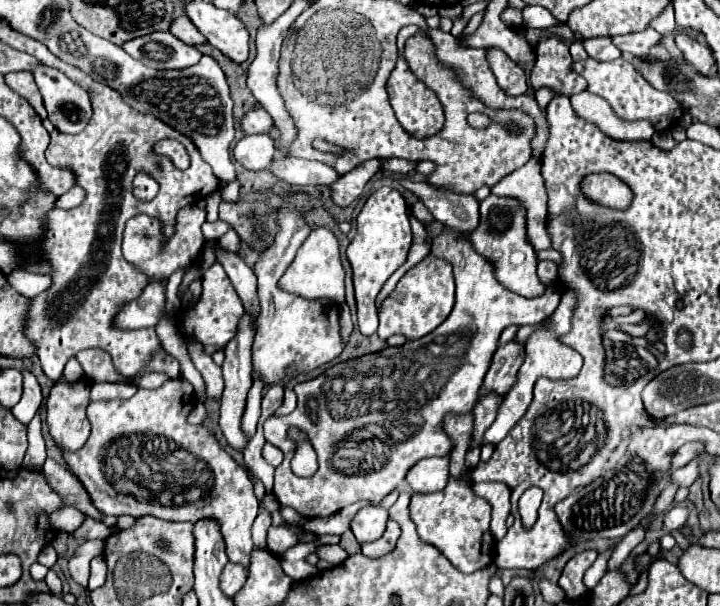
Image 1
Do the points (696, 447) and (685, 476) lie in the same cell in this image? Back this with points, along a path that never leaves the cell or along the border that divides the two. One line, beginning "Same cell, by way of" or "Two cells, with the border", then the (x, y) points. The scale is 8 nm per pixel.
Two cells, with the border (671, 471), (680, 469), (681, 467), (688, 465), (692, 460), (695, 459)

